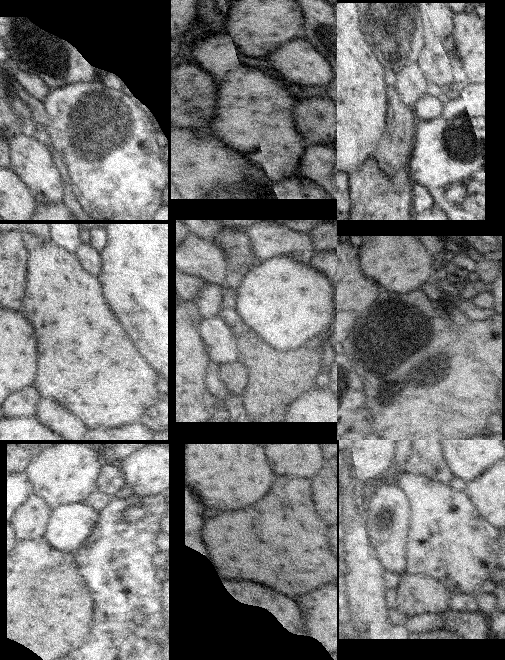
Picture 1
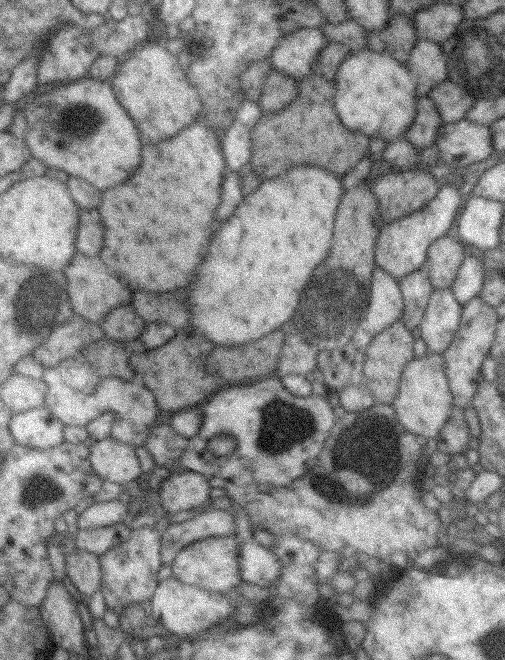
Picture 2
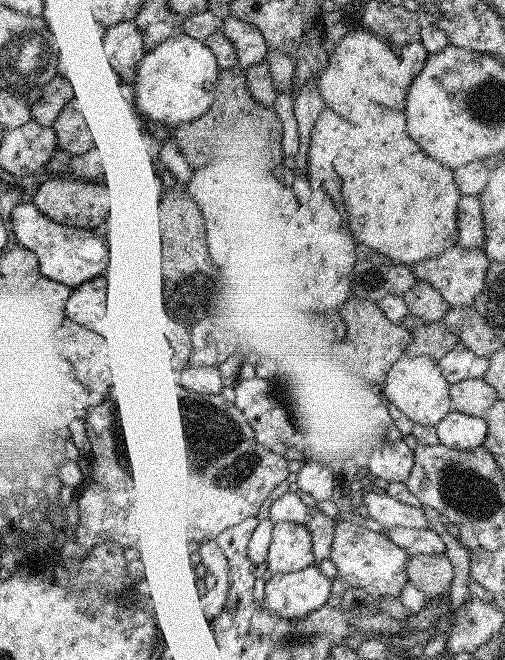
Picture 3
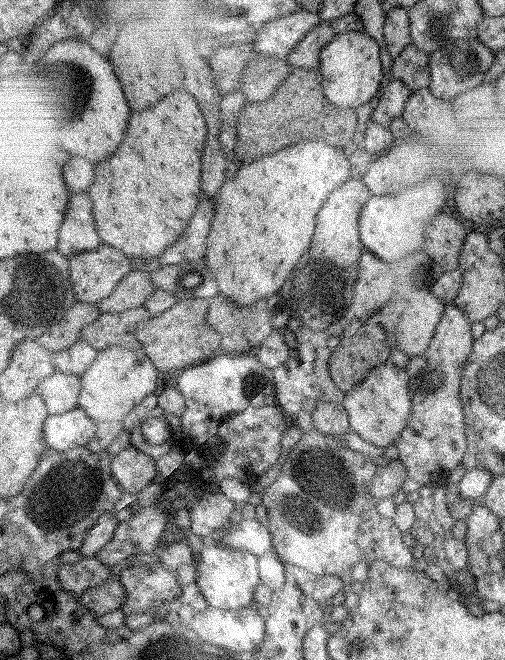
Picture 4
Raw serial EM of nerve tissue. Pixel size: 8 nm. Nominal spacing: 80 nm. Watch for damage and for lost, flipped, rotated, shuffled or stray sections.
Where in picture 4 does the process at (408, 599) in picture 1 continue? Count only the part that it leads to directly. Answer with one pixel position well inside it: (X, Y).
(108, 596)

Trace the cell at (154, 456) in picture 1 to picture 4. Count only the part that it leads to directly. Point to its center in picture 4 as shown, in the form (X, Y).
(133, 470)

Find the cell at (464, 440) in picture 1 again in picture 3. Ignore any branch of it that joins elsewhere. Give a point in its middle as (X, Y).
(289, 548)

